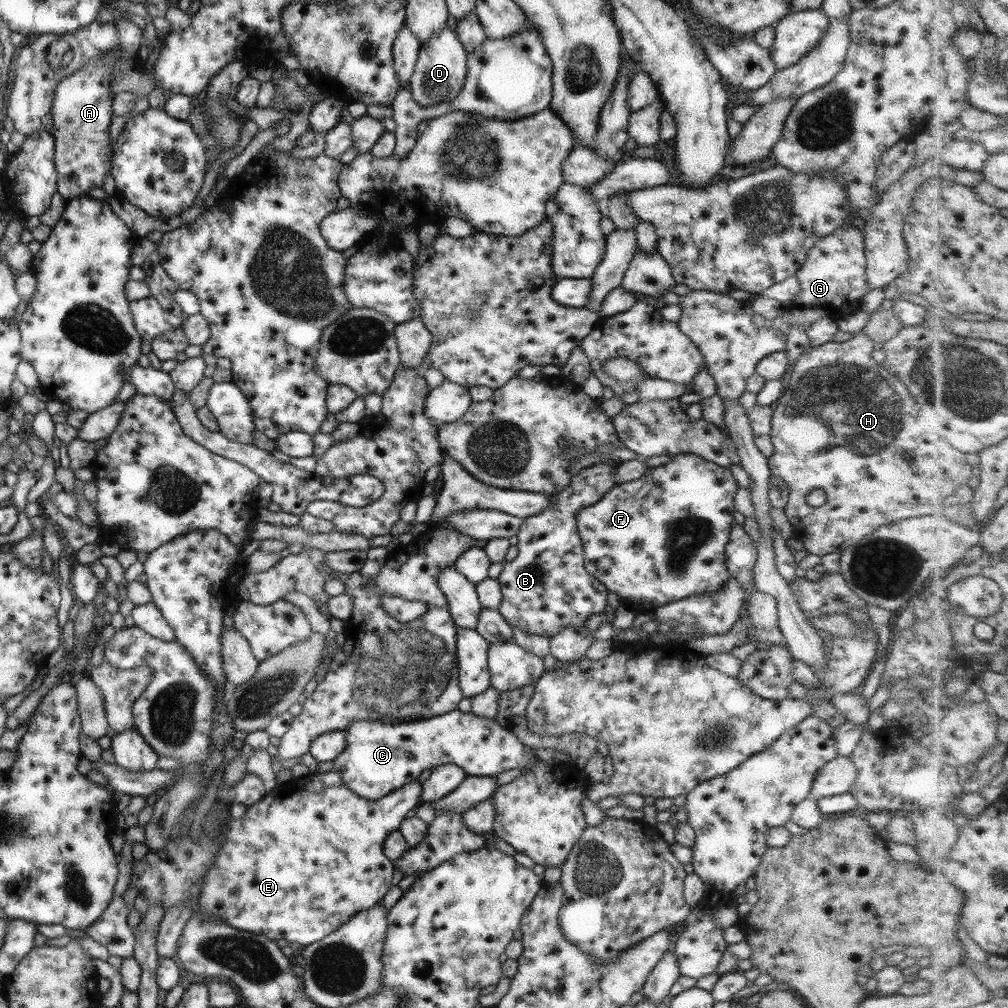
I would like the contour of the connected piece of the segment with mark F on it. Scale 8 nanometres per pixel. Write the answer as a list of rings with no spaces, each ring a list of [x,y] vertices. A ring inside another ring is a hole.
[[[691,453],[674,454],[669,462],[651,468],[641,478],[630,483],[618,483],[601,500],[582,508],[575,517],[583,544],[585,570],[607,592],[617,595],[634,614],[653,612],[659,606],[689,596],[719,593],[730,577],[725,567],[724,549],[728,542],[728,530],[731,530],[731,524],[735,524],[731,512],[737,488],[728,467],[713,464]]]

